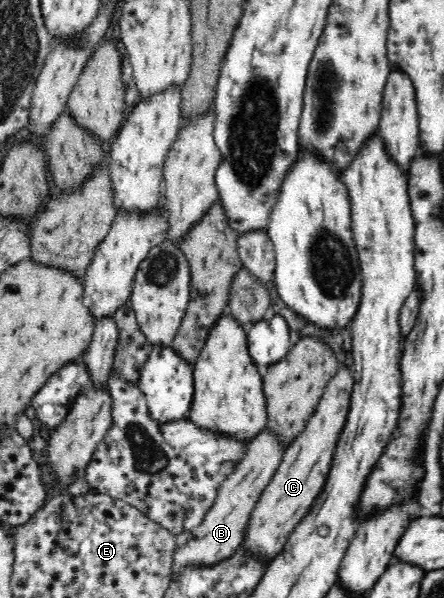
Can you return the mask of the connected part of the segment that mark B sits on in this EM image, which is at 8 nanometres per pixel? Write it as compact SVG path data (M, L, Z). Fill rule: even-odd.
M268 424L249 443L247 457L241 461L237 471L221 485L215 505L209 509L209 513L205 515L201 525L193 528L190 532L175 536L172 573L179 573L189 563L191 565L195 565L195 563L197 565L199 563L215 565L217 561L231 557L233 552L241 547L253 509L257 505L260 495L275 476L283 461L285 449L289 445L282 440L282 437L278 437L275 432L271 431Z

